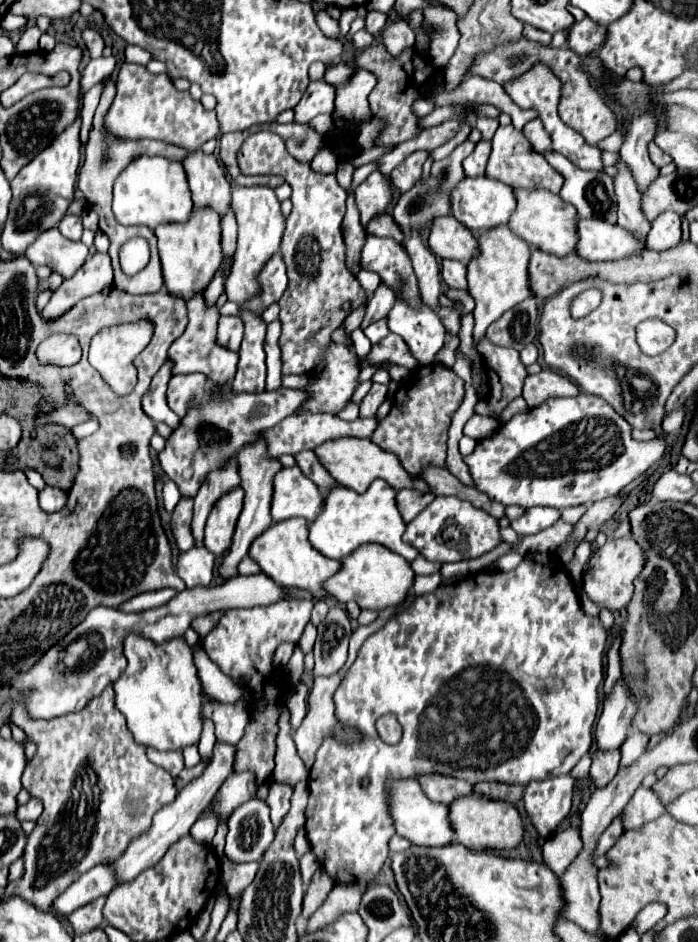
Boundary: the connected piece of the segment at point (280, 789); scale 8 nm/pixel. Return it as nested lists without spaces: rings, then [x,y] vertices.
[[[272,784],[266,802],[270,806],[270,820],[272,820],[274,828],[278,828],[280,822],[284,820],[284,816],[288,814],[290,798],[292,798],[292,788],[290,786],[286,786],[286,784]]]

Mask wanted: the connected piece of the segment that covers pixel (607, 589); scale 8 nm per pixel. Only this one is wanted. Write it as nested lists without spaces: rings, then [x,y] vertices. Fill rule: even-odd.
[[[610,536],[606,540],[606,544],[592,554],[592,558],[584,570],[584,592],[600,608],[608,608],[608,610],[626,608],[628,600],[632,598],[632,592],[634,592],[632,582],[642,572],[644,564],[646,564],[644,550],[640,548],[640,544],[636,544],[636,540],[632,540],[632,536],[622,536],[622,538]]]

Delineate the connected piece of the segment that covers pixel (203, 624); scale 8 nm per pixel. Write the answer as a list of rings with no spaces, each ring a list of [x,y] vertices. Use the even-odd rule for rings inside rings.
[[[210,612],[210,614],[204,614],[204,616],[198,616],[194,622],[192,622],[192,628],[204,638],[216,624],[218,620],[222,618],[224,612]]]

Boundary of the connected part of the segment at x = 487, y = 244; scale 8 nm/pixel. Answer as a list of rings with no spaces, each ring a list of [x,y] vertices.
[[[502,224],[500,228],[490,228],[488,232],[482,232],[476,240],[478,240],[480,252],[468,262],[468,272],[466,272],[468,292],[476,300],[476,308],[474,308],[476,326],[472,332],[474,350],[478,348],[480,340],[486,334],[486,328],[494,320],[498,320],[506,310],[510,310],[512,306],[516,306],[518,302],[530,296],[530,290],[528,290],[530,246],[522,238],[512,234],[506,224]]]

